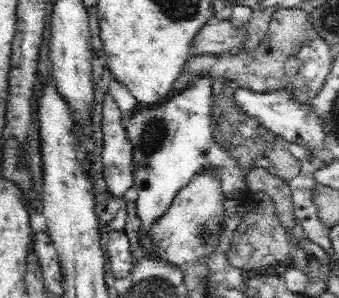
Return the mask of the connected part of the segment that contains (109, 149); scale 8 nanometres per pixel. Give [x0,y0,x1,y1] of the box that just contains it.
[102,94,133,198]

